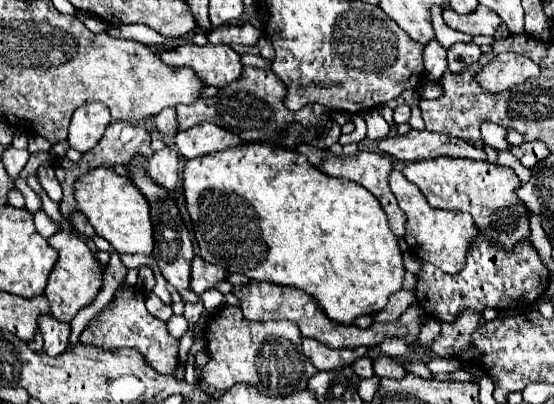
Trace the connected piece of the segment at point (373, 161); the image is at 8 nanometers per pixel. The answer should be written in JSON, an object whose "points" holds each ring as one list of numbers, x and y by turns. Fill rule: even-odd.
{"points":[[361,151,361,153,351,155,351,157,347,157,347,155,343,155,343,157,329,157,329,159,323,159,323,163,319,165,319,169,321,169,323,173,331,175,331,177,343,177,343,179,355,181,355,183,363,185,367,191,371,191,371,193,379,199,383,211,387,213,387,217,389,217,389,225,391,225,393,233,395,233,397,237,403,237,407,217,405,217,405,213,399,209,397,199,395,199,395,195,393,195,391,189,389,189,389,173,395,169,395,165,393,165,393,161,391,161,389,155,383,155,383,153,371,153,371,151]]}

